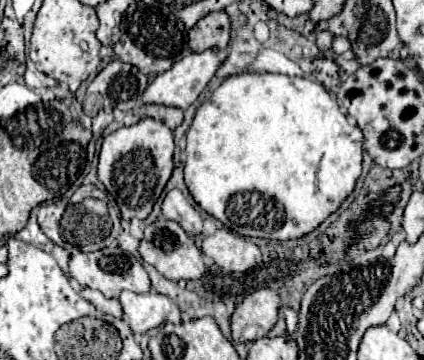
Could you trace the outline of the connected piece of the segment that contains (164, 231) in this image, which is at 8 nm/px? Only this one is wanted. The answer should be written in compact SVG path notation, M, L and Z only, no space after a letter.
M160 216L154 224L150 224L144 230L144 240L140 242L138 252L144 258L144 262L154 266L168 280L196 280L196 278L202 278L206 272L202 252L194 244L194 240L182 230L178 222L172 222L164 216Z

